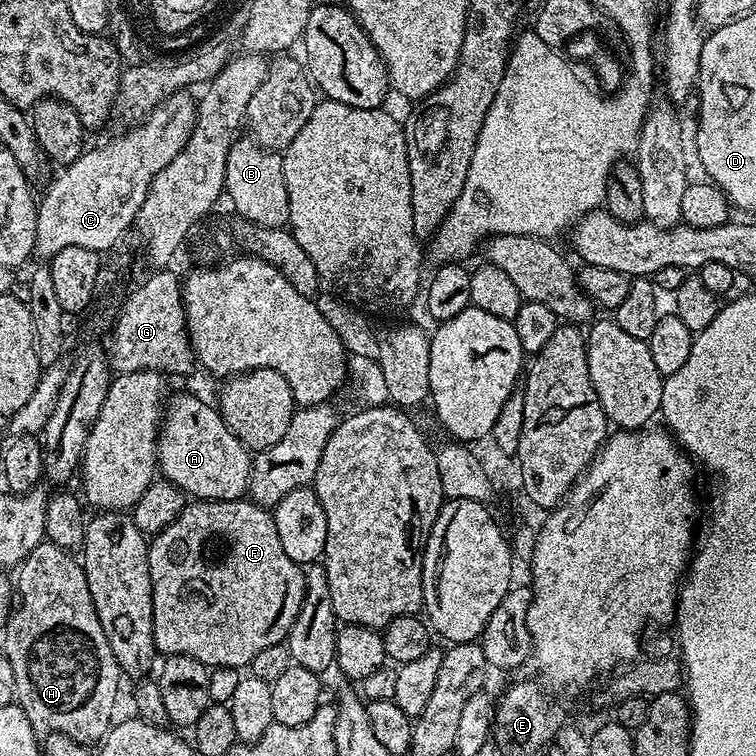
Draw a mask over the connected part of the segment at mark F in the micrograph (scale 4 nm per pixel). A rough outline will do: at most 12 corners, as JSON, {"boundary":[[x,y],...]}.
{"boundary":[[193,499],[151,537],[154,646],[244,670],[304,568],[271,511]]}

